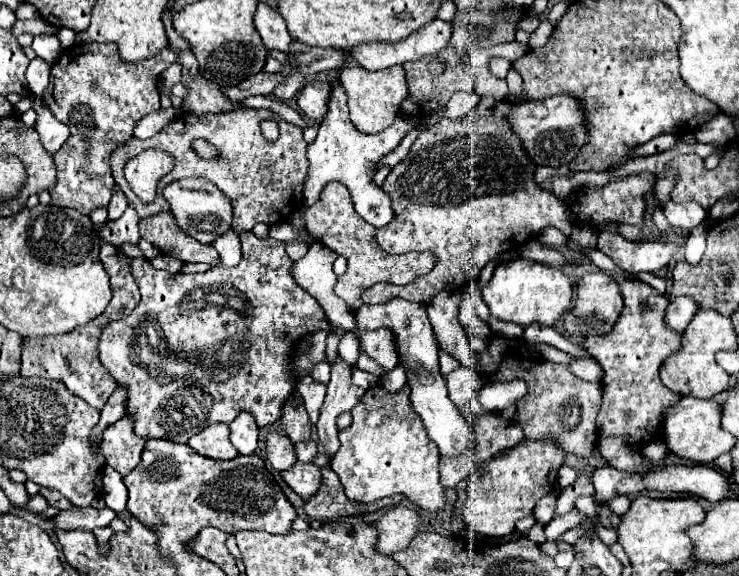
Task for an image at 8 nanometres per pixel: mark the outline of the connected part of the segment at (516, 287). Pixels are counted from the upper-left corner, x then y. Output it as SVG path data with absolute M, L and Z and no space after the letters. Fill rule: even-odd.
M519 258L519 260L501 262L495 268L487 286L481 288L481 294L491 310L491 316L497 316L507 322L515 322L519 326L527 326L531 322L553 326L571 304L573 284L563 268Z

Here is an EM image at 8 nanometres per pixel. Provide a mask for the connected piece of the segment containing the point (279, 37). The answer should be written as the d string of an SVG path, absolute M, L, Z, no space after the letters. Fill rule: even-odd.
M259 2L257 6L257 12L255 12L255 28L259 30L261 38L263 38L263 44L273 50L281 50L285 54L291 54L291 44L293 44L293 38L287 30L287 24L285 20L281 18L279 12L275 12L271 6Z

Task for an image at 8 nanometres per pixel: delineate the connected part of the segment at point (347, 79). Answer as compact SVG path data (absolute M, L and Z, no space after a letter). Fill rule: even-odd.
M359 66L343 68L339 74L339 82L347 94L347 100L349 100L347 104L349 104L351 122L355 124L357 130L361 130L365 134L377 134L377 132L389 128L391 122L399 114L401 102L409 96L405 70L401 66L393 66L393 68L377 70L377 72L369 72Z

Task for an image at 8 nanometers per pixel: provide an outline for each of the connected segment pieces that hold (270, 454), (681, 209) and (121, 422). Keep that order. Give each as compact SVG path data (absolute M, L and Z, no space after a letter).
M269 432L267 436L267 458L271 462L271 466L279 472L285 472L289 468L293 468L293 464L297 464L297 454L295 454L295 446L291 444L291 440L279 432Z
M669 200L667 204L663 204L663 214L671 226L689 228L689 230L693 230L707 218L707 212L697 202L679 202L677 204Z
M125 414L115 424L111 424L101 438L101 452L105 452L107 464L123 476L141 462L141 454L147 442L147 438L135 434L133 424L135 418Z

